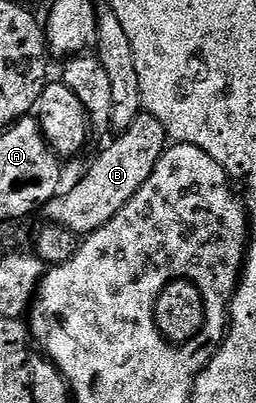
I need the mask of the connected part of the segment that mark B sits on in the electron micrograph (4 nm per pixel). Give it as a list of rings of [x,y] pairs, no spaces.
[[[144,111],[133,118],[133,126],[129,126],[129,130],[118,133],[114,138],[116,140],[92,162],[87,176],[81,177],[68,192],[67,189],[60,191],[41,209],[42,215],[47,215],[50,223],[68,228],[80,238],[101,230],[101,226],[112,220],[123,209],[125,202],[129,202],[133,194],[145,186],[145,180],[149,174],[153,174],[157,162],[169,147],[165,126],[161,126],[153,114]]]

